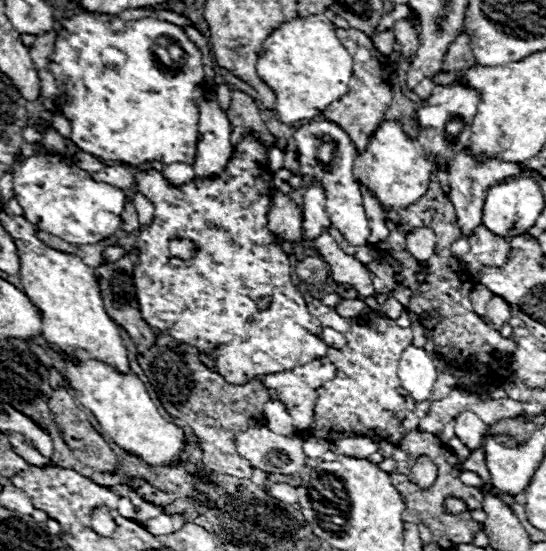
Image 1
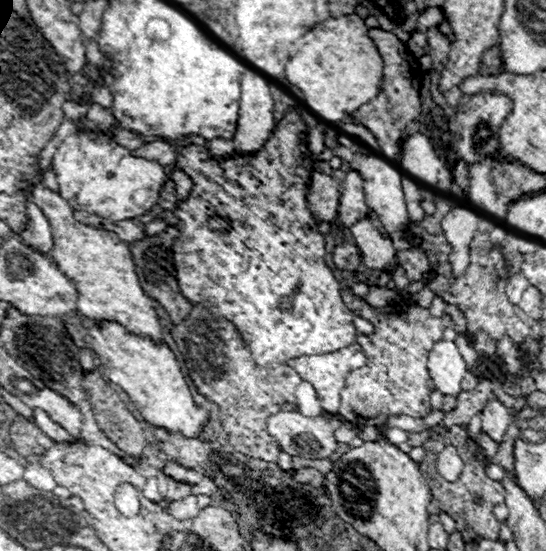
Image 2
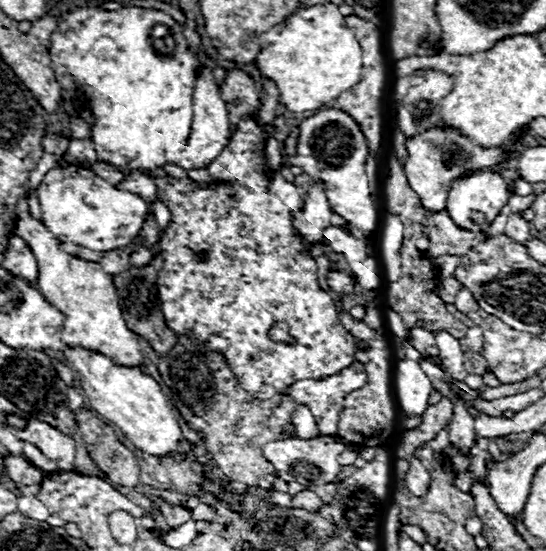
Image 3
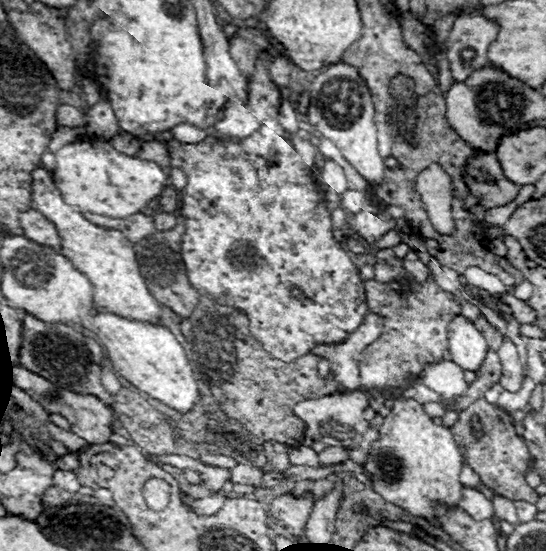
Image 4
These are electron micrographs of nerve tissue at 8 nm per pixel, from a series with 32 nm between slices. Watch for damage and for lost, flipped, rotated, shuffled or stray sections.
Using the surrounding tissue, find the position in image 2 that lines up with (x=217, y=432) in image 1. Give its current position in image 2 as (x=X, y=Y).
(x=247, y=413)

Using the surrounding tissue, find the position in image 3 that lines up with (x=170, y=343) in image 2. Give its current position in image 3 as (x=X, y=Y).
(x=157, y=377)

